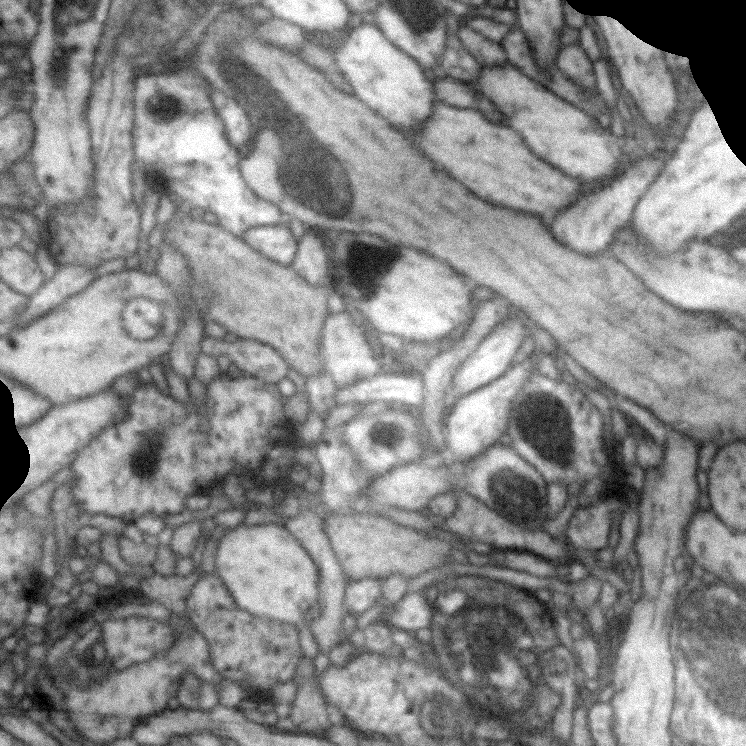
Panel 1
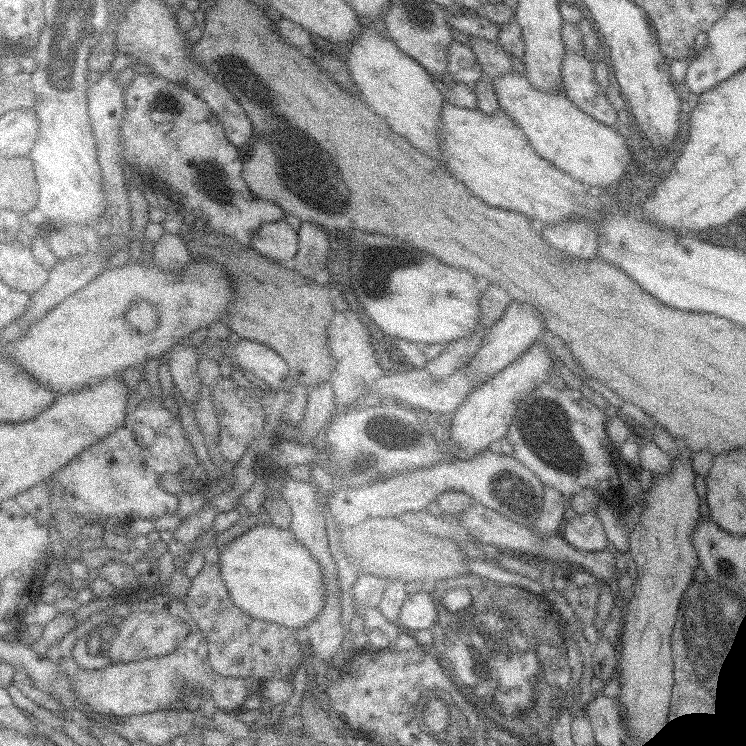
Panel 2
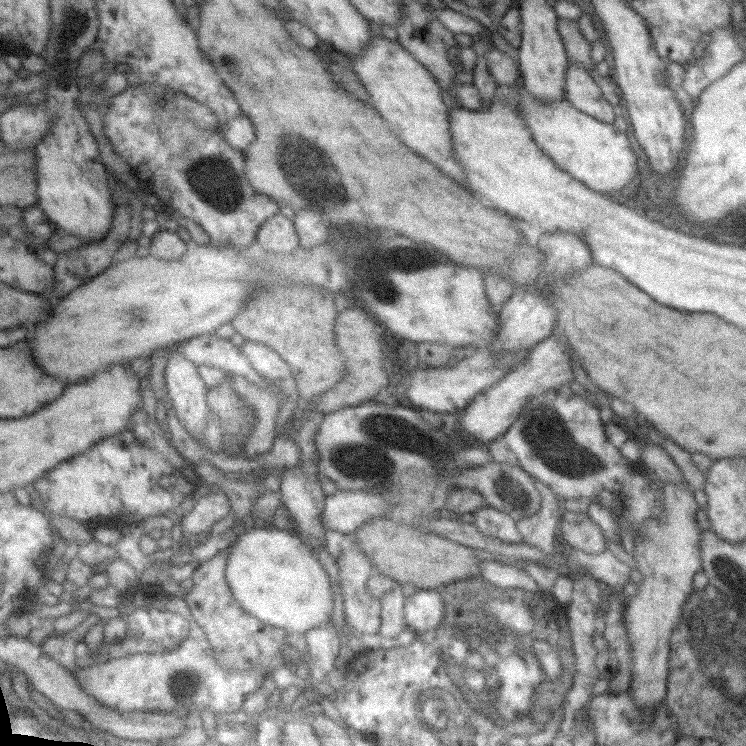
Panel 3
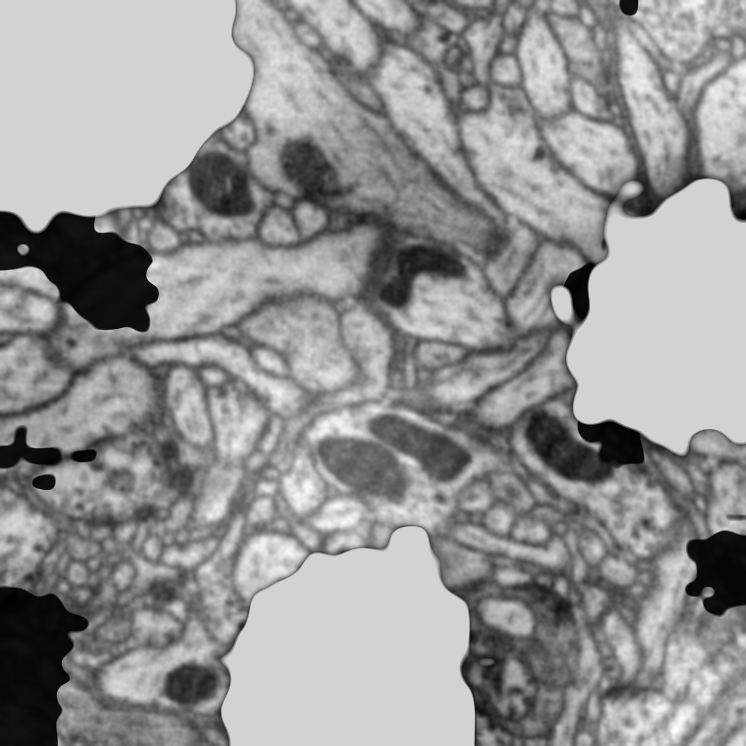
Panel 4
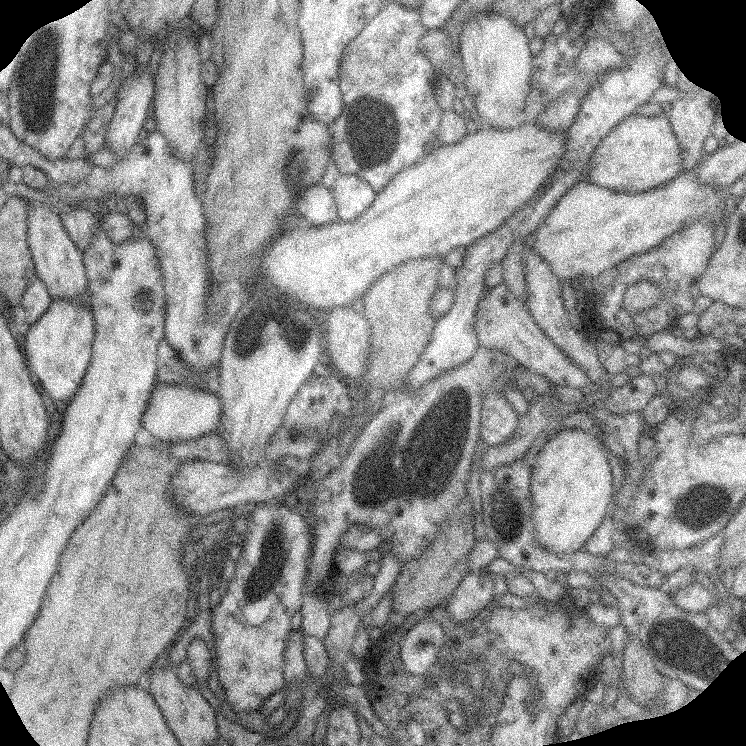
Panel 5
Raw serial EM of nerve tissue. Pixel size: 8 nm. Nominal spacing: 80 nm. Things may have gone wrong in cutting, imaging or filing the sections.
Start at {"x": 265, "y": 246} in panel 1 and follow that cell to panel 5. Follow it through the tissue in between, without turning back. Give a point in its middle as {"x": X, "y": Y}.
{"x": 352, "y": 197}

